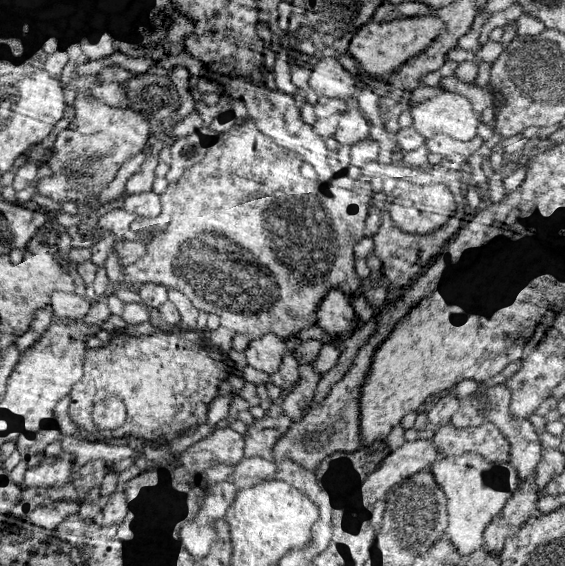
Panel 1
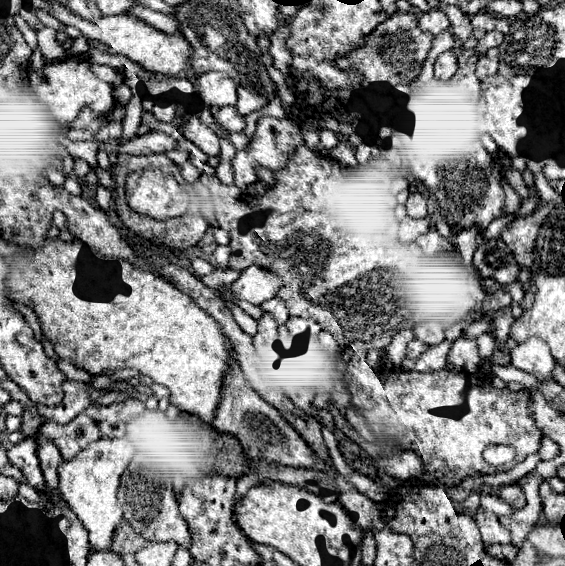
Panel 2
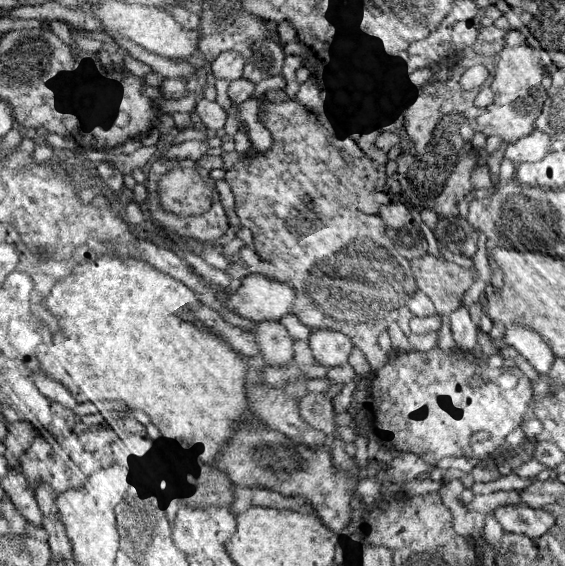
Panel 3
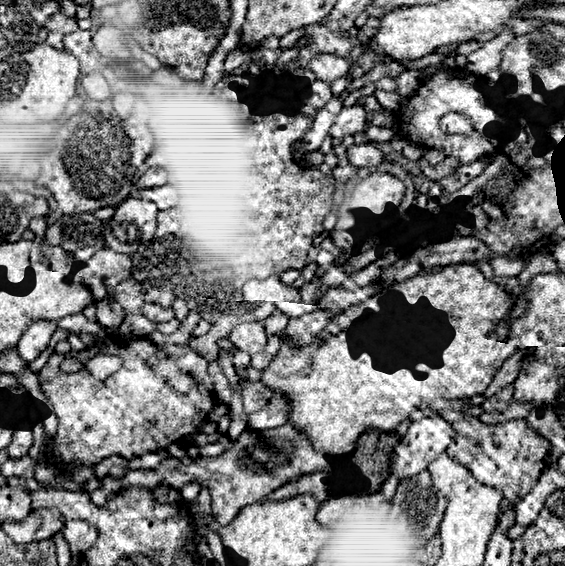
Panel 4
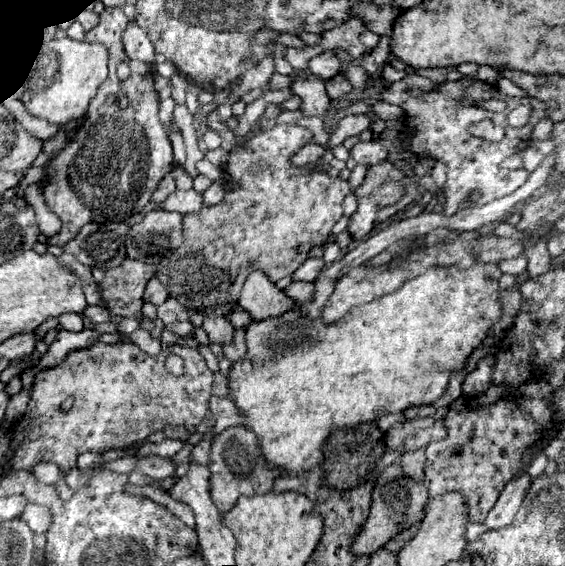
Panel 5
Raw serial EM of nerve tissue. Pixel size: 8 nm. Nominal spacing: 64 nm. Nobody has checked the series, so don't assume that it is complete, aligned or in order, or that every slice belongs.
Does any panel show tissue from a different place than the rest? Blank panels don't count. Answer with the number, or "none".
none

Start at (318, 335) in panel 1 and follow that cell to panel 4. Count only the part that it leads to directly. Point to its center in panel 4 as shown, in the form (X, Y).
(276, 325)

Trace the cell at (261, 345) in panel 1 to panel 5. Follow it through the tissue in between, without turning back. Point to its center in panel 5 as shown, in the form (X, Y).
(220, 330)

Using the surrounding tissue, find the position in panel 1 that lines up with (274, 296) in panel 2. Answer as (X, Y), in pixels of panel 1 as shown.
(303, 318)

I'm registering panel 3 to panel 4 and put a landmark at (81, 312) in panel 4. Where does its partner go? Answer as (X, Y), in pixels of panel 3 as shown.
(492, 327)

